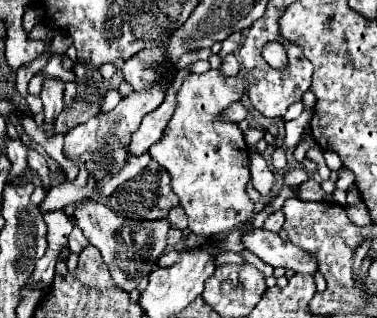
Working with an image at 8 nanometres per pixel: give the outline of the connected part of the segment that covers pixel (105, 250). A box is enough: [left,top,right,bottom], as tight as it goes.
[72,200,170,292]

